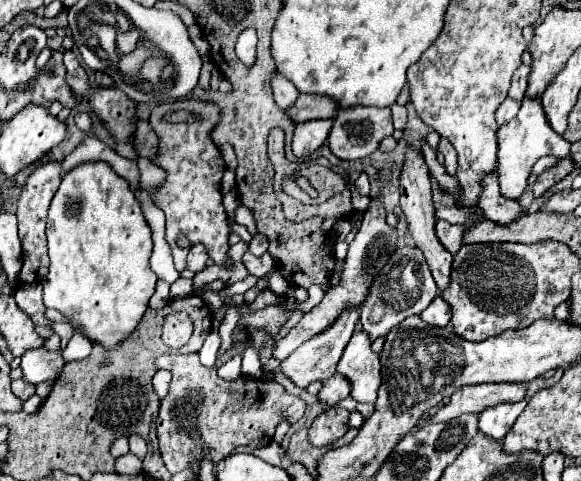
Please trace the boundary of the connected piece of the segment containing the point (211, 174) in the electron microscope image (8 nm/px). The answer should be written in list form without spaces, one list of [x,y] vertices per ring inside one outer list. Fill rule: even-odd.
[[[181,99],[175,103],[161,103],[153,109],[151,113],[151,127],[159,135],[159,159],[157,165],[163,167],[169,175],[163,187],[155,195],[155,205],[163,209],[167,217],[167,243],[171,245],[173,251],[173,261],[175,269],[183,271],[185,269],[185,257],[189,249],[181,249],[177,245],[179,235],[185,235],[191,243],[201,241],[207,247],[209,259],[213,259],[215,265],[229,267],[229,227],[227,227],[227,213],[223,207],[223,195],[221,195],[221,177],[225,173],[225,161],[219,153],[219,149],[213,145],[209,133],[219,121],[219,109],[209,103],[199,103],[199,101],[189,101]],[[177,109],[185,109],[191,115],[197,117],[193,123],[169,123],[163,121],[163,113],[171,113]]]

